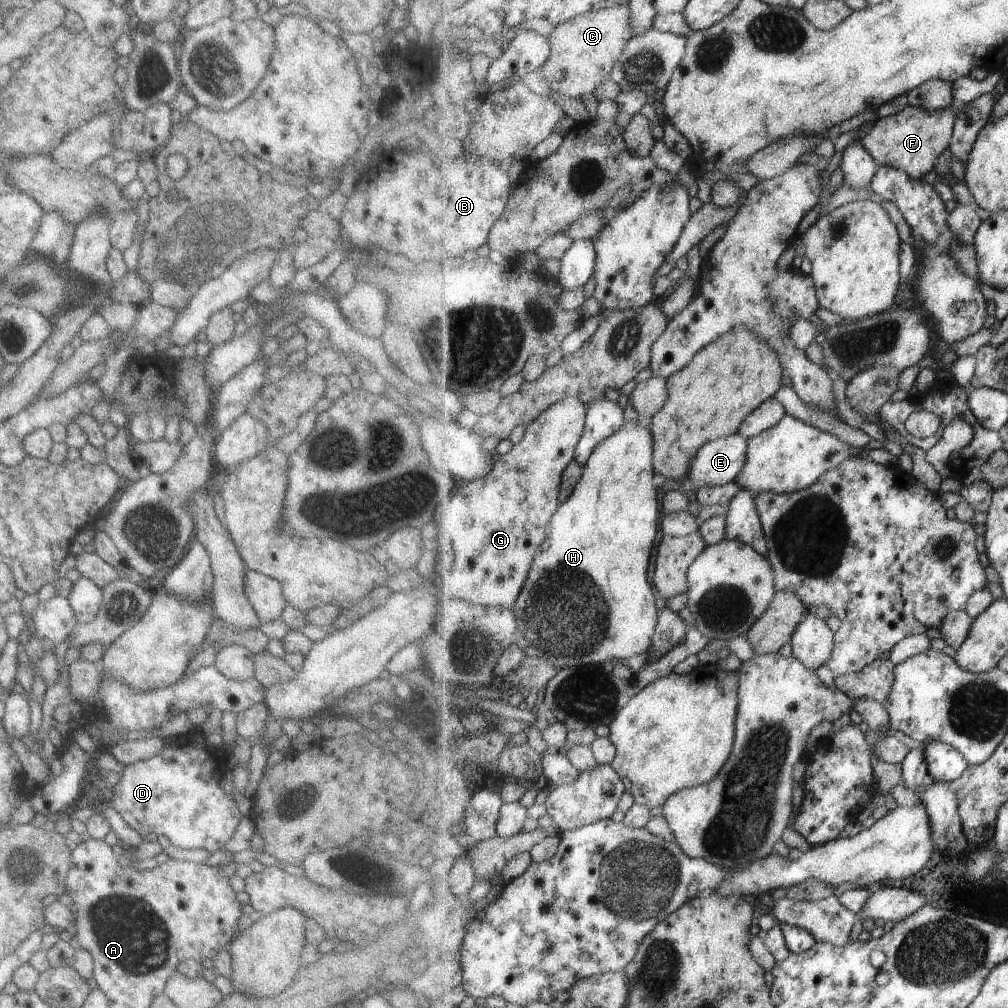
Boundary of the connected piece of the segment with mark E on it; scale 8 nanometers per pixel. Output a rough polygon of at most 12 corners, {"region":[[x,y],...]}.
{"region":[[749,439],[709,442],[693,458],[695,490],[734,482],[745,470]]}

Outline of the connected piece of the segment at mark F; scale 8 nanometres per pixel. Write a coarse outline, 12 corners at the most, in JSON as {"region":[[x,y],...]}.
{"region":[[908,105],[861,138],[921,181],[952,146],[959,109]]}

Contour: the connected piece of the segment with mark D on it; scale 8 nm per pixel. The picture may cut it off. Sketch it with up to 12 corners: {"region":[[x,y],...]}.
{"region":[[167,739],[104,799],[129,828],[216,852],[243,818],[227,747]]}

